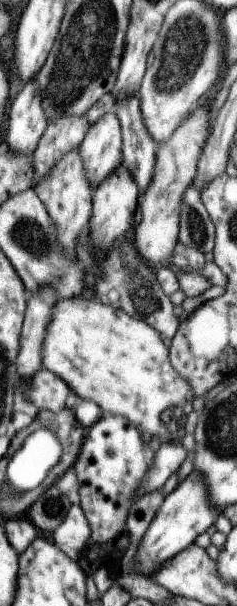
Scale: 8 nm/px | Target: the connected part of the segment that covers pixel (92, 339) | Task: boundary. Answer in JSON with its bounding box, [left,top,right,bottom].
[39,295,194,443]

